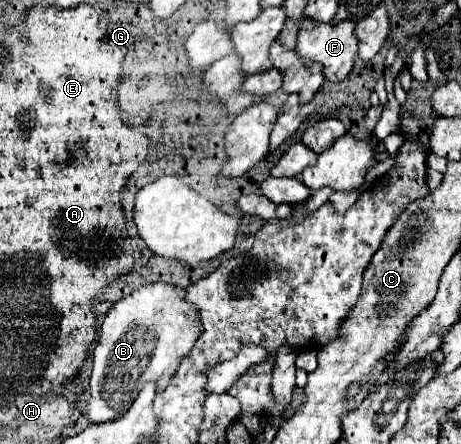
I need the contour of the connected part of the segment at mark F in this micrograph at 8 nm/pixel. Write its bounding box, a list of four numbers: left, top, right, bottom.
[296,19,358,81]

